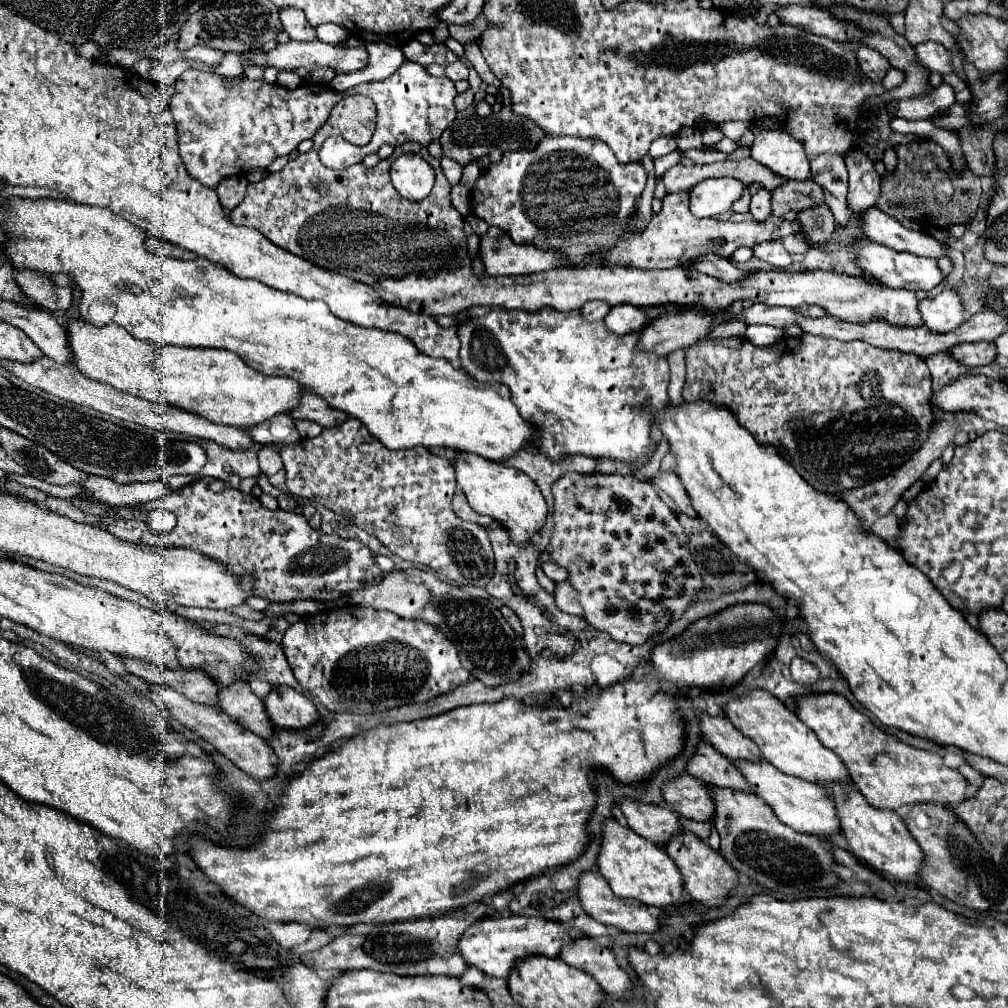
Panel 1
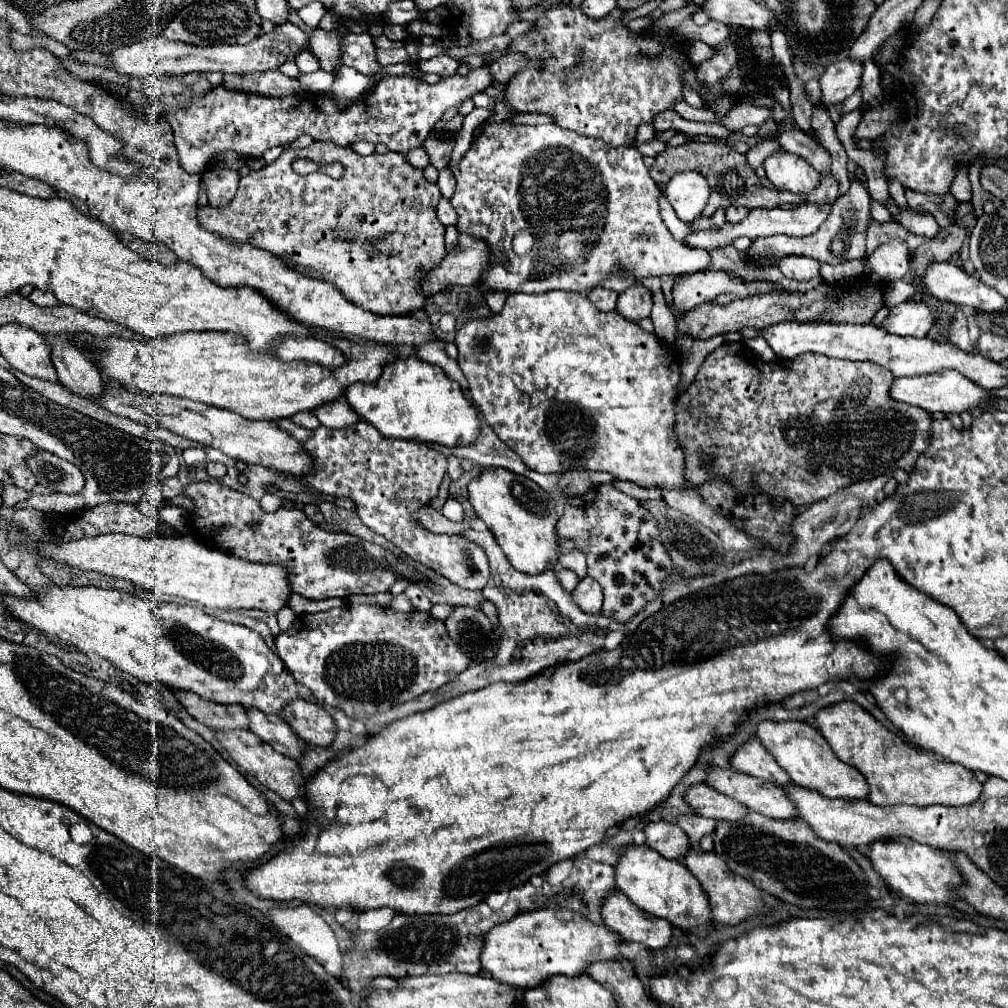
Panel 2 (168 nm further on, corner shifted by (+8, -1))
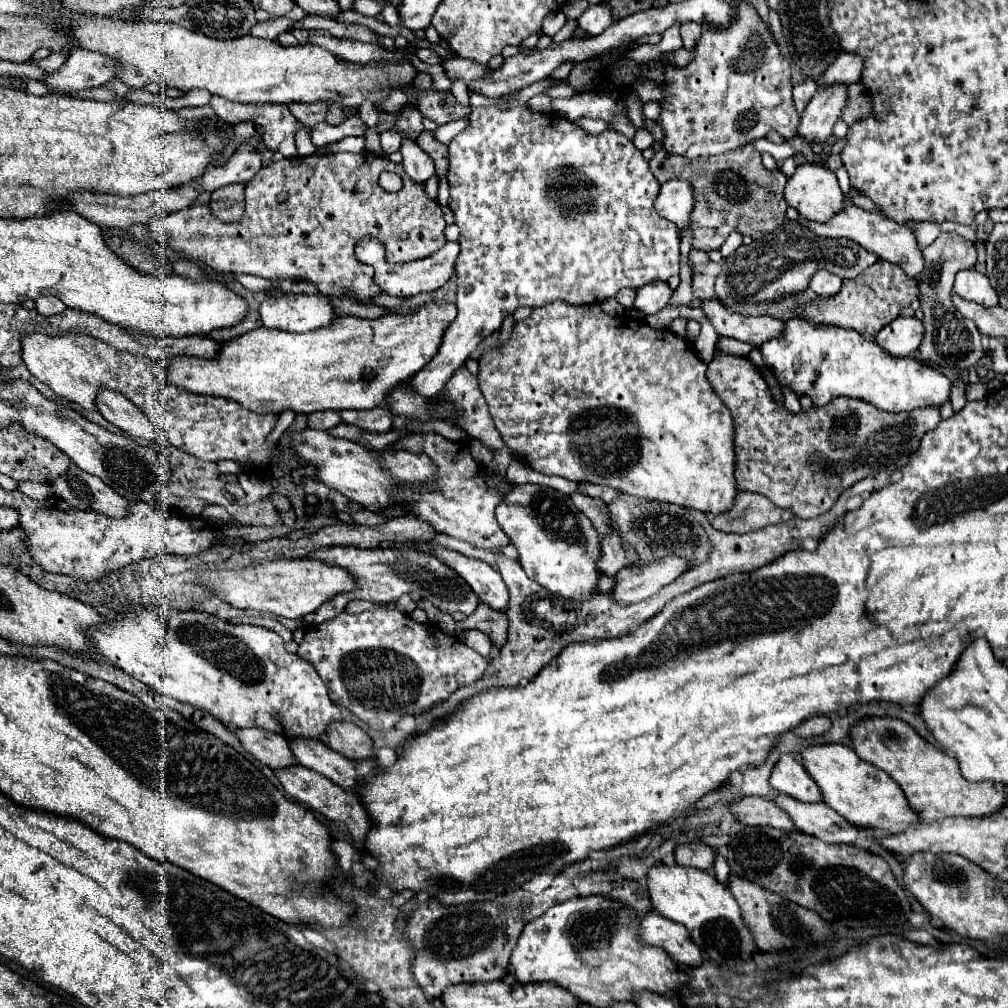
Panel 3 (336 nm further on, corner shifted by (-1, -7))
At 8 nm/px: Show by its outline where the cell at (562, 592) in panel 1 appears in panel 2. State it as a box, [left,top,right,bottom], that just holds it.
[570,577,602,613]

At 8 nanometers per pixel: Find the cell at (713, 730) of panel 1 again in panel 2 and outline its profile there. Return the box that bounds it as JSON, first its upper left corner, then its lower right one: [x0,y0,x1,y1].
[730,737,792,785]

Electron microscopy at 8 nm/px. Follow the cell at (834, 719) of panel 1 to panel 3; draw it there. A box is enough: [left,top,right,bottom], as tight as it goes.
[851,717,1007,823]

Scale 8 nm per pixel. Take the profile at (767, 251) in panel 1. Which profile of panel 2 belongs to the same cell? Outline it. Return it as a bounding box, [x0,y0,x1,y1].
[778,255,820,281]

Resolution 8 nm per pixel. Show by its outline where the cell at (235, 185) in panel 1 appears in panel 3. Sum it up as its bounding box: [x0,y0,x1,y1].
[209,183,245,221]

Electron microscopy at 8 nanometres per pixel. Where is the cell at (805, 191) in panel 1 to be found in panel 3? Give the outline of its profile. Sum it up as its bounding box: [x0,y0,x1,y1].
[649,145,787,251]

